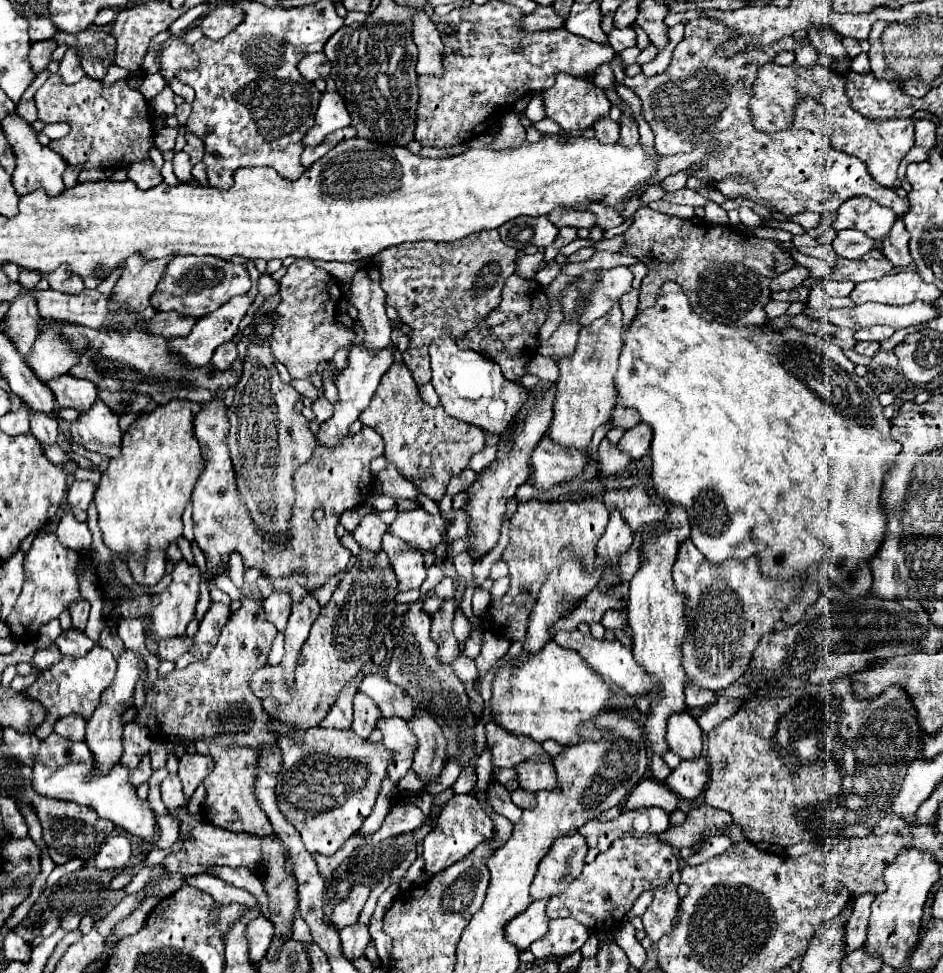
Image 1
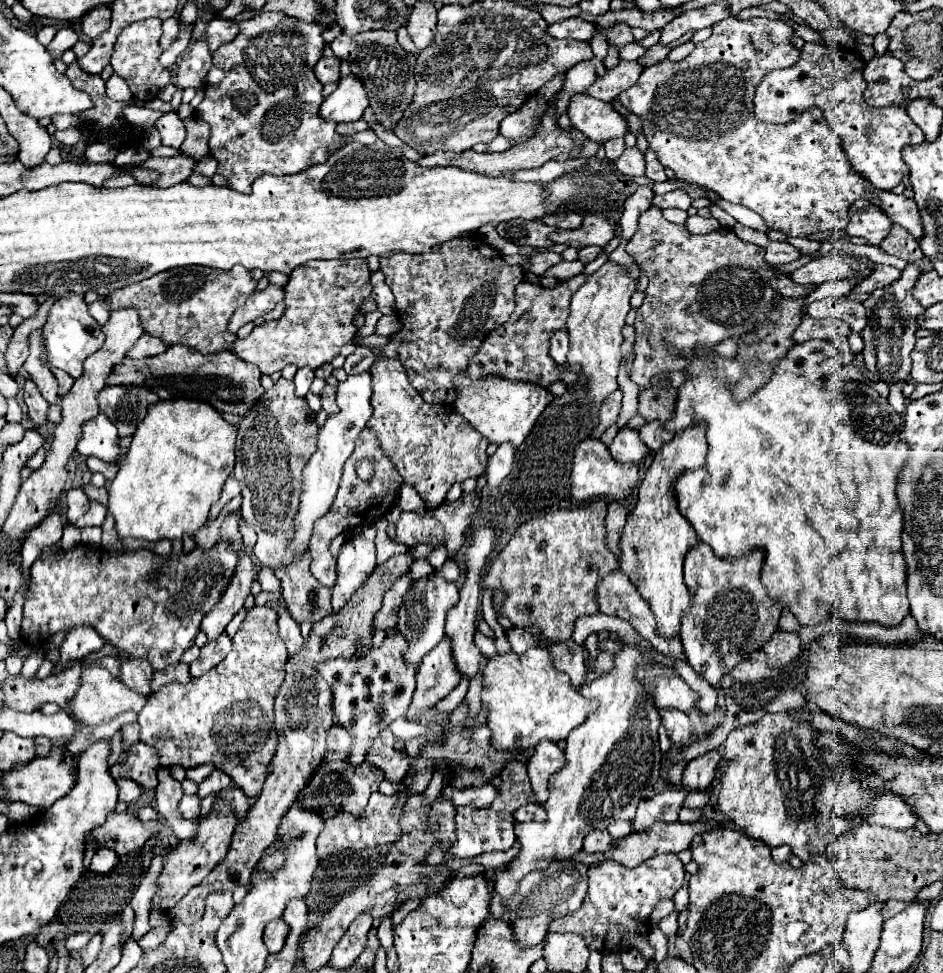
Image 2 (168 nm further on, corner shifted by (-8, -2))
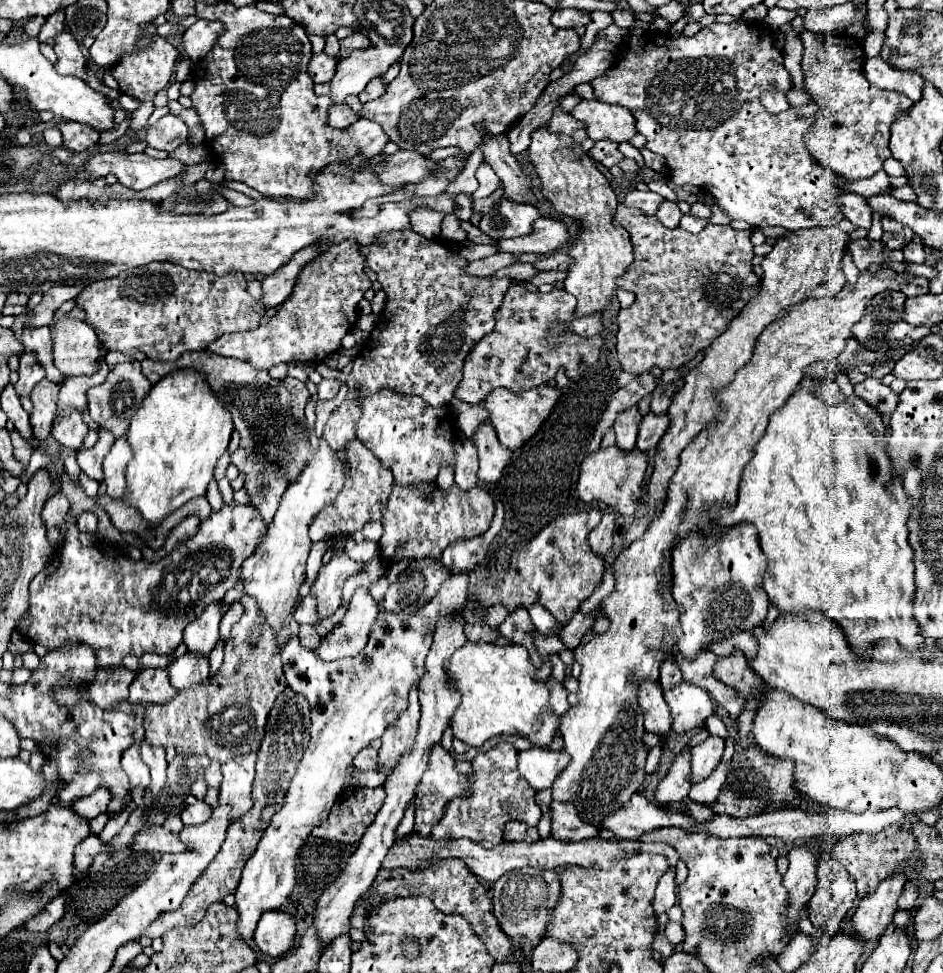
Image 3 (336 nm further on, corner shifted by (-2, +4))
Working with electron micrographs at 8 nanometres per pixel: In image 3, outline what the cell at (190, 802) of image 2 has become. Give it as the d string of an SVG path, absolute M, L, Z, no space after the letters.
M190 796L180 818L184 824L202 824L210 818L210 814L212 814L212 808L206 802Z

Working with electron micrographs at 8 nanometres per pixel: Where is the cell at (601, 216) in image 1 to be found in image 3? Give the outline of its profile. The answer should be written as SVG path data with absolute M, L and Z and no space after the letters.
M538 218L538 222L534 222L534 230L528 236L496 240L498 252L508 254L548 254L562 248L564 244L568 244L566 224L550 218Z

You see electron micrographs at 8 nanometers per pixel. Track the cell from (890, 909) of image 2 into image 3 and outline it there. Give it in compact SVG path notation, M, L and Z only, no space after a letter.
M910 880L910 882L904 886L904 892L902 892L900 900L898 900L898 906L900 906L902 910L914 910L918 896L920 896L920 888L918 888L916 882Z

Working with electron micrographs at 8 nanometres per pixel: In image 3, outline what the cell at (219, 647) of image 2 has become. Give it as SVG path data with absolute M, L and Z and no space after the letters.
M184 654L174 660L172 666L168 666L170 682L174 688L184 690L194 684L202 684L208 680L208 658L200 654Z

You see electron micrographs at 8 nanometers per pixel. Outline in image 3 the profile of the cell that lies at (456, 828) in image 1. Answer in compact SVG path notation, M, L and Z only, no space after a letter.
M496 744L494 748L480 752L472 760L472 770L466 774L470 778L470 790L466 796L455 796L446 806L446 814L432 828L430 838L448 840L448 838L472 838L486 848L492 848L502 842L502 832L506 822L520 820L532 822L528 826L538 826L540 822L540 806L534 802L534 788L518 774L518 750L508 744Z

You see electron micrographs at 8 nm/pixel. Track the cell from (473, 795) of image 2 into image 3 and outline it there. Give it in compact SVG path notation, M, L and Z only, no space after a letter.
M440 744L434 746L434 750L430 750L430 766L426 768L426 774L422 776L422 782L414 794L414 810L416 810L416 834L420 836L430 836L430 830L434 824L438 824L438 820L442 818L444 806L458 794L466 794L466 776L462 776L456 766L454 766L454 758L450 756L450 752L446 748L442 748Z

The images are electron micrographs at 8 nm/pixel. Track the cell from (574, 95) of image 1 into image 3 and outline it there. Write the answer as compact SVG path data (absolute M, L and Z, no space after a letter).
M582 100L572 110L572 116L588 124L588 136L592 140L612 140L620 144L624 140L630 140L638 132L636 120L630 110L616 104Z

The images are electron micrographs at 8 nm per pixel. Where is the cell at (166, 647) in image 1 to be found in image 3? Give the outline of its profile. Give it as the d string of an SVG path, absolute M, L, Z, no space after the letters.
M150 668L138 672L136 680L130 686L128 702L134 704L162 704L174 698L178 690L170 684L168 672L164 668Z

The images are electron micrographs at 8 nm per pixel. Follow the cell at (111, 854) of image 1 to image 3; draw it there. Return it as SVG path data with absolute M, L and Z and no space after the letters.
M90 836L90 838L84 838L80 844L78 844L78 850L74 850L74 868L78 872L86 872L90 866L92 866L92 860L94 856L104 848L104 844L100 842L98 836Z

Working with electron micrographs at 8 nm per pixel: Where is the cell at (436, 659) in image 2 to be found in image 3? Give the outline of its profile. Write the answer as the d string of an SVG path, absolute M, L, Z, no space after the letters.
M418 690L410 692L410 704L400 718L390 724L382 736L382 748L378 750L378 766L394 768L398 766L398 758L410 750L410 742L414 742L414 734L418 734L418 720L420 720L420 702Z

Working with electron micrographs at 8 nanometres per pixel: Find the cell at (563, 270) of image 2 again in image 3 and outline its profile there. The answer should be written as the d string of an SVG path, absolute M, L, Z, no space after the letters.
M510 264L498 272L494 272L494 278L510 278L510 280L528 280L534 274L538 274L538 270L532 264Z

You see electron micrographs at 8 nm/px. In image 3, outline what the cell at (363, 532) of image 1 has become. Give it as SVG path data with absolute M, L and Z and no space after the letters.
M346 552L334 556L326 566L320 568L318 580L312 588L312 594L318 602L316 610L318 610L320 620L332 616L338 610L338 606L342 602L344 580L352 574L358 574L358 570L362 570L362 564L350 560L346 556Z

